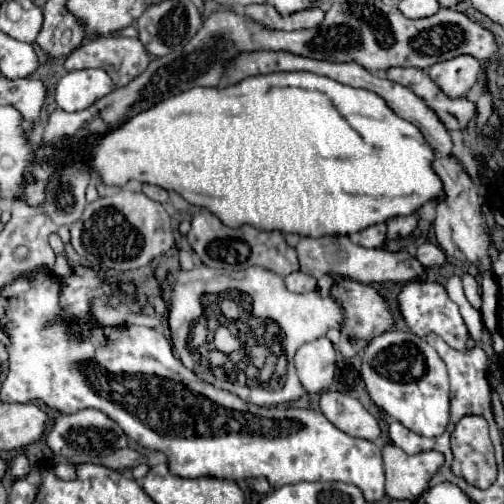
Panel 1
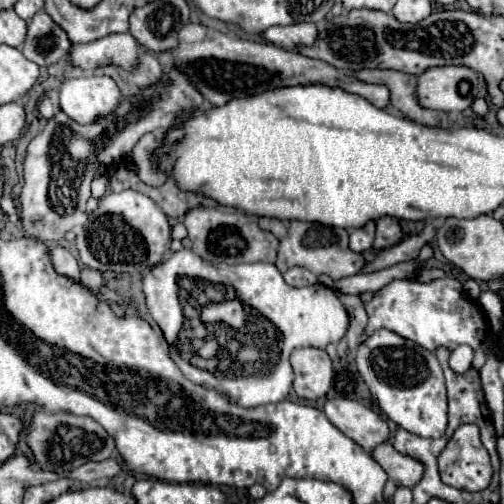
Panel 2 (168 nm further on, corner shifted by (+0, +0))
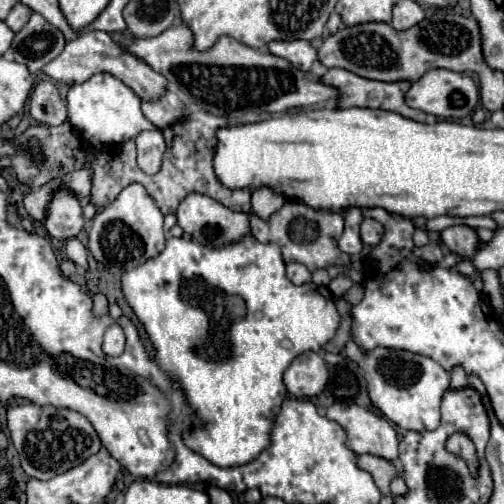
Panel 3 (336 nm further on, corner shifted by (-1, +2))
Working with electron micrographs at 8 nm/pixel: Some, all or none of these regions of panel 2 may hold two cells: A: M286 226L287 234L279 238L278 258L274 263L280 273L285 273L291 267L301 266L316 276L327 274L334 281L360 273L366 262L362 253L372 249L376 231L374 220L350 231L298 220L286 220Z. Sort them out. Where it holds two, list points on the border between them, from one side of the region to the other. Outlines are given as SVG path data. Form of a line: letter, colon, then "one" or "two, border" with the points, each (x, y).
A: two, border (349, 231), (347, 233), (348, 246), (361, 254)

